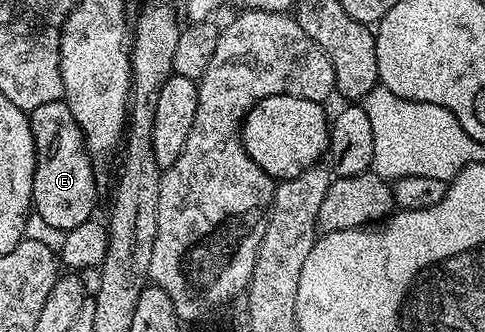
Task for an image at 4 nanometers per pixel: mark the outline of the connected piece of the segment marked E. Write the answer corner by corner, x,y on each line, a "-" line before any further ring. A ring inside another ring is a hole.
63,100
46,102
30,113
32,121
32,137
36,147
36,169
32,183
32,208
40,215
40,220
48,228
57,228
60,234
82,226
82,222
93,219
96,208
96,172
92,169
93,157
89,156
84,146
84,135
70,114
68,105

